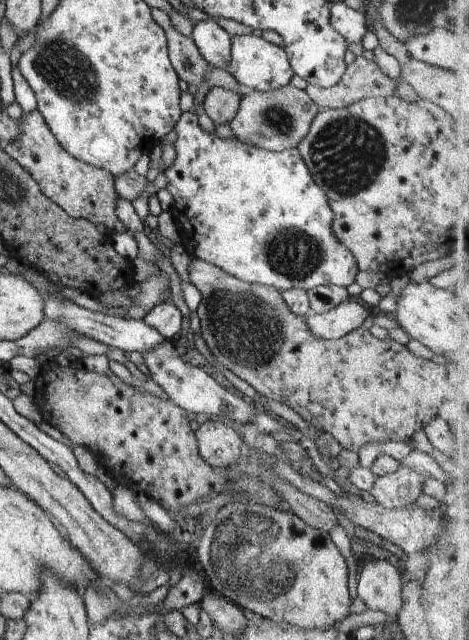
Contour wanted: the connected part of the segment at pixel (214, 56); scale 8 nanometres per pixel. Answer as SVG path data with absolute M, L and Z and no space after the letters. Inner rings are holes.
M211 17L192 26L191 36L201 56L217 68L227 69L231 60L232 36Z

